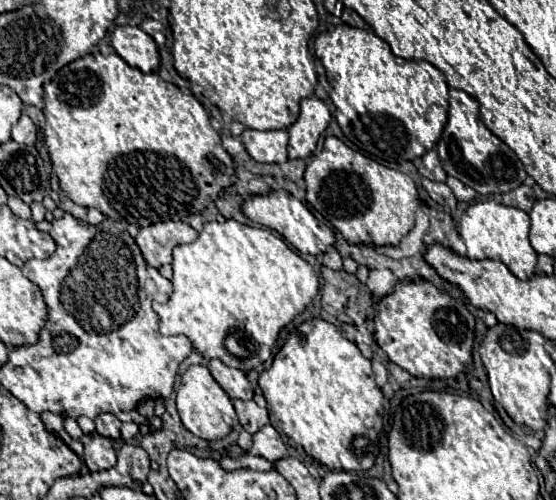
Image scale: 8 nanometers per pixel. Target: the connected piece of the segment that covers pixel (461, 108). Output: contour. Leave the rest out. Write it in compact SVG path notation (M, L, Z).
M449 89L447 125L437 143L437 153L447 175L457 177L461 183L475 189L481 195L507 193L527 179L527 173L519 157L481 123L479 103L459 89Z

